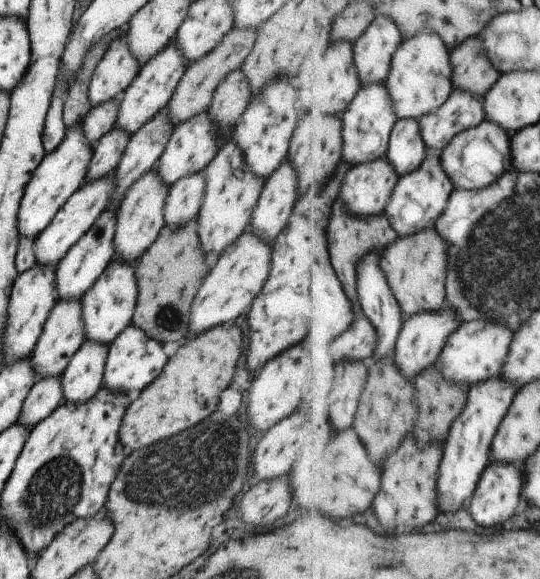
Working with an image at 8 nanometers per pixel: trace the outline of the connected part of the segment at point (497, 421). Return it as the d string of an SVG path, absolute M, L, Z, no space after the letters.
M502 374L471 386L467 405L449 428L450 433L444 442L446 450L440 463L437 482L440 510L456 512L474 496L483 472L493 458L491 446L496 433L520 389L518 385L502 378Z

